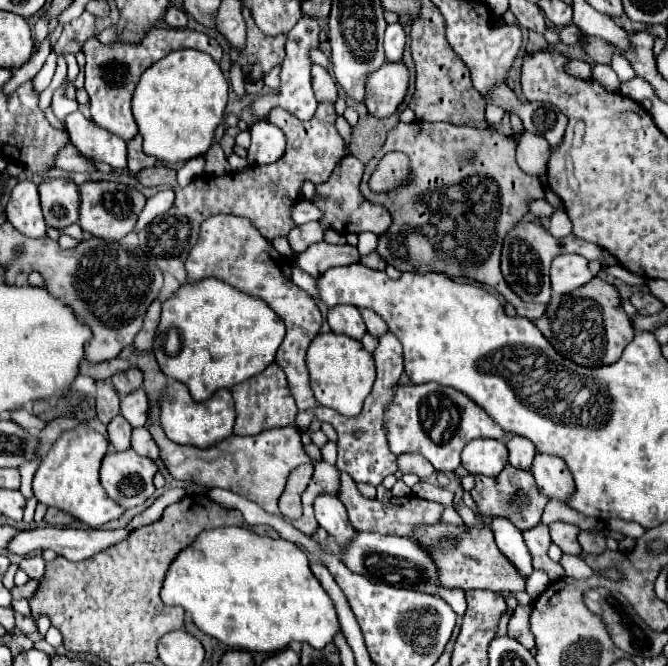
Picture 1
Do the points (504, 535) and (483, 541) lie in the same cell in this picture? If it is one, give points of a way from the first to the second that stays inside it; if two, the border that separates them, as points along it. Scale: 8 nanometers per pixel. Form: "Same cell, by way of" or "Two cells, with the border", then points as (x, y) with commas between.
Two cells, with the border (491, 528), (497, 549), (513, 564), (513, 569), (517, 570), (517, 575), (522, 580), (526, 580)

